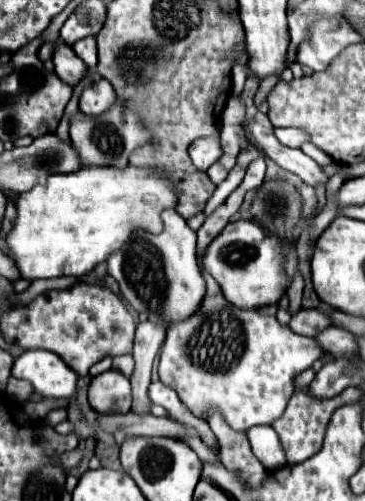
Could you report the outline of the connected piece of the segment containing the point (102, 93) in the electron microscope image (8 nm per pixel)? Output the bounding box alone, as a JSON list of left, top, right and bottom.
[80,78,116,116]

